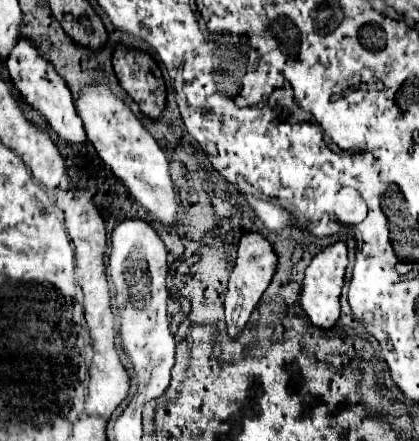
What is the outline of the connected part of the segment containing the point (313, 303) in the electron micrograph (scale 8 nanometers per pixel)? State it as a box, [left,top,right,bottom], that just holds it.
[300,240,348,330]

